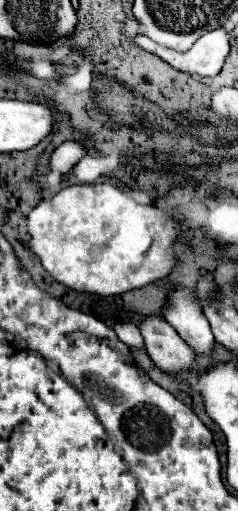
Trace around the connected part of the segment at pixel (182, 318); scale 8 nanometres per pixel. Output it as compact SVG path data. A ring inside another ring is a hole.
M180 288L168 298L164 306L164 318L198 356L212 356L216 342L210 324L188 290Z

